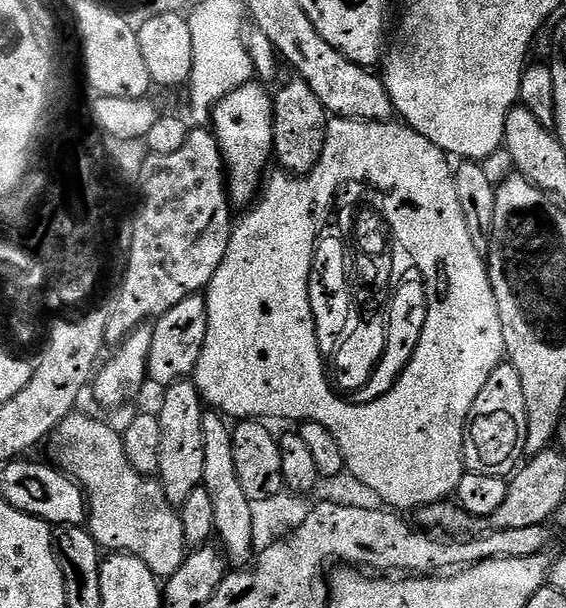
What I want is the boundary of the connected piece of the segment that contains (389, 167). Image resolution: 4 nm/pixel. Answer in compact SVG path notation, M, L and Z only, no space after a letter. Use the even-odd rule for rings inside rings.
M335 117L328 122L325 149L321 153L319 164L309 174L302 177L286 173L278 174L275 176L272 174L266 180L257 202L244 214L248 215L240 223L238 220L234 224L231 240L229 241L229 249L225 249L225 257L221 261L217 273L213 273L213 281L207 286L205 298L207 312L209 313L209 329L205 333L205 345L201 349L201 357L197 361L197 369L193 376L194 385L198 389L200 397L202 397L204 404L208 408L218 409L231 421L242 421L244 419L263 421L299 419L298 422L300 424L316 423L317 425L325 425L325 429L329 429L329 433L333 433L333 437L341 449L344 468L351 472L353 477L357 477L358 480L369 485L378 496L383 498L384 504L388 508L415 507L414 509L422 509L431 503L442 503L450 500L458 492L459 482L465 474L463 465L463 431L467 428L467 418L473 409L473 401L477 401L477 393L481 393L481 389L485 389L485 381L489 381L493 369L497 369L505 359L501 317L497 313L497 297L493 297L491 278L487 276L487 265L484 256L473 245L473 237L469 233L469 225L465 225L465 213L461 213L461 201L457 201L457 185L455 184L452 160L447 152L442 151L437 145L433 145L433 141L421 137L421 133L417 133L402 121L362 123L360 119ZM361 181L373 181L376 189L380 192L384 191L384 193L382 192L382 200L385 210L389 213L389 217L393 217L393 225L397 229L401 229L403 243L407 243L411 247L411 267L416 269L416 274L420 276L421 285L405 285L403 287L403 289L409 289L409 291L405 291L405 295L407 293L411 295L411 291L413 291L413 297L399 297L401 299L401 307L399 307L401 311L399 311L399 315L393 315L393 317L397 317L395 319L397 323L393 325L395 327L393 331L389 331L389 333L385 331L385 339L383 339L383 331L381 329L373 329L373 315L375 315L375 321L377 321L375 325L381 325L382 328L385 327L383 325L385 313L379 317L379 311L373 311L373 307L377 305L377 299L375 301L365 301L363 299L363 303L361 303L363 309L359 309L361 307L359 305L359 289L365 289L365 287L359 285L357 281L361 281L361 277L363 277L361 269L397 269L397 277L399 277L405 267L403 267L401 259L395 259L395 257L391 257L391 261L387 261L387 267L379 267L379 265L383 265L383 263L379 263L379 259L383 257L387 249L380 249L377 243L368 245L365 249L353 242L356 231L352 230L349 222L345 220L345 209L351 204L350 198L346 194L344 196L341 195L335 203L335 194L338 193L339 186L342 183L352 182L351 184L357 185ZM318 239L323 240L319 243L319 256L315 259L315 242ZM311 269L315 272L315 283L310 283L309 285L308 276ZM308 286L311 286L311 299L315 299L315 308L312 311L309 309L308 304ZM383 341L389 341L391 347L385 349L385 353L387 353L385 359L377 359ZM322 354L331 362L331 371L335 374L335 383L339 386L340 393L351 403L346 403L341 396L334 395L331 392L331 383L327 380L326 369L323 368Z

